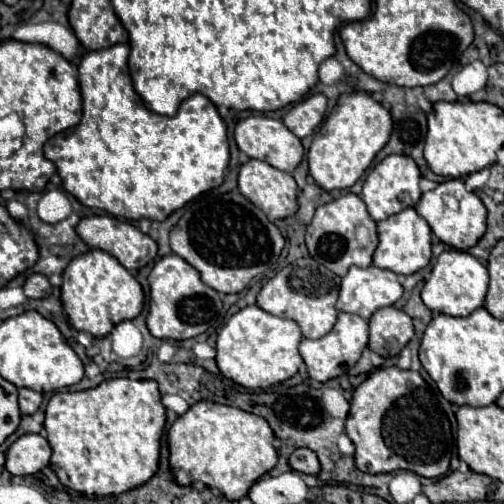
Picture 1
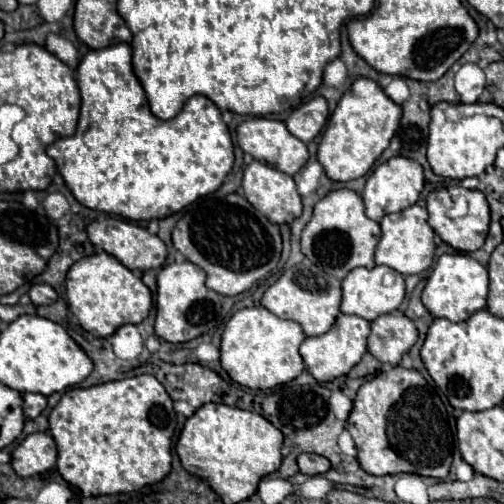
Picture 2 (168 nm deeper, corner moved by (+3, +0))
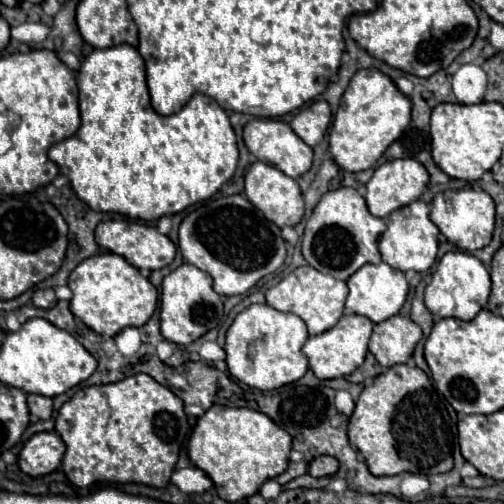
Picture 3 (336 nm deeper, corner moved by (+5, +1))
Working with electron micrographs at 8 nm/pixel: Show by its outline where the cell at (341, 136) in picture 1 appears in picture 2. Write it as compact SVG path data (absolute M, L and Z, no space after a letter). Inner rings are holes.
M358 77L352 87L342 95L336 111L332 113L324 133L322 133L322 141L318 147L318 161L324 165L324 171L330 179L334 181L352 181L358 179L362 175L366 175L370 171L370 167L374 165L374 161L382 155L382 151L390 145L390 139L394 137L398 125L402 119L402 107L396 105L384 91L382 87L368 79L368 77Z

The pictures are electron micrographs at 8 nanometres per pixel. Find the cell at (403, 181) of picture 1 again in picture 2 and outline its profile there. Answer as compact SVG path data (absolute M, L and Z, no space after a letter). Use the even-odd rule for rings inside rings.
M392 157L386 163L378 165L366 181L366 187L362 193L362 199L366 205L366 215L374 221L380 221L388 213L402 211L418 201L422 189L424 189L422 165L416 163L414 159L408 159L408 157ZM420 183L422 183L422 187L420 187Z

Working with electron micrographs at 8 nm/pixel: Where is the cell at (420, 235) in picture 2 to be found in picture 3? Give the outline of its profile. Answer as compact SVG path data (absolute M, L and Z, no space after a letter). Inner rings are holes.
M416 200L412 204L406 204L406 206L394 210L386 218L386 232L380 238L378 250L382 254L382 260L388 266L402 270L402 272L406 272L406 270L424 272L434 264L436 252L438 252L438 228L428 218L428 214L430 214L428 204L424 204L422 200Z

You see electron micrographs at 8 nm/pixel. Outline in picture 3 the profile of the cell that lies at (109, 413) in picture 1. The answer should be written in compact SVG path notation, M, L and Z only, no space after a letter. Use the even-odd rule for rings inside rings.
M148 374L80 388L56 416L56 432L66 444L62 470L80 488L94 486L94 472L96 484L136 482L164 488L186 440L186 430L190 432L190 426L182 400Z

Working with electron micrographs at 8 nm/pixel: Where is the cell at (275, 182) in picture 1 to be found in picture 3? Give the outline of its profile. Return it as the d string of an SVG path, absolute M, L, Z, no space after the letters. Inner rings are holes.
M254 162L250 164L248 168L248 174L246 174L246 196L248 200L252 202L254 208L258 208L270 222L274 222L276 226L294 226L302 220L304 216L304 200L302 200L302 192L300 192L300 186L294 178L286 176L284 172L280 172L278 168L270 166L270 164L264 164L264 162Z

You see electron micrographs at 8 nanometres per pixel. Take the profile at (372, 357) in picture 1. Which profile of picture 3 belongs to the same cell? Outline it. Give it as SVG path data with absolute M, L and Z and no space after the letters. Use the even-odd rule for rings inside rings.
M368 354L366 360L364 360L364 364L362 364L360 368L356 368L356 370L348 376L348 380L362 384L362 382L370 382L370 380L376 378L380 372L382 372L382 366L376 362L376 358L374 358L372 354Z

